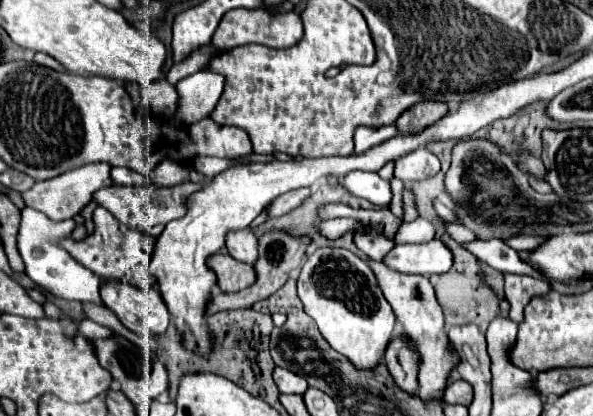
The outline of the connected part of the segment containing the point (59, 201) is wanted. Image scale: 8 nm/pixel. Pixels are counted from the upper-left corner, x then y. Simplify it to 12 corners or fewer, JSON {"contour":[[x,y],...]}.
{"contour":[[108,163],[36,181],[24,203],[70,219],[94,191],[110,187]]}

